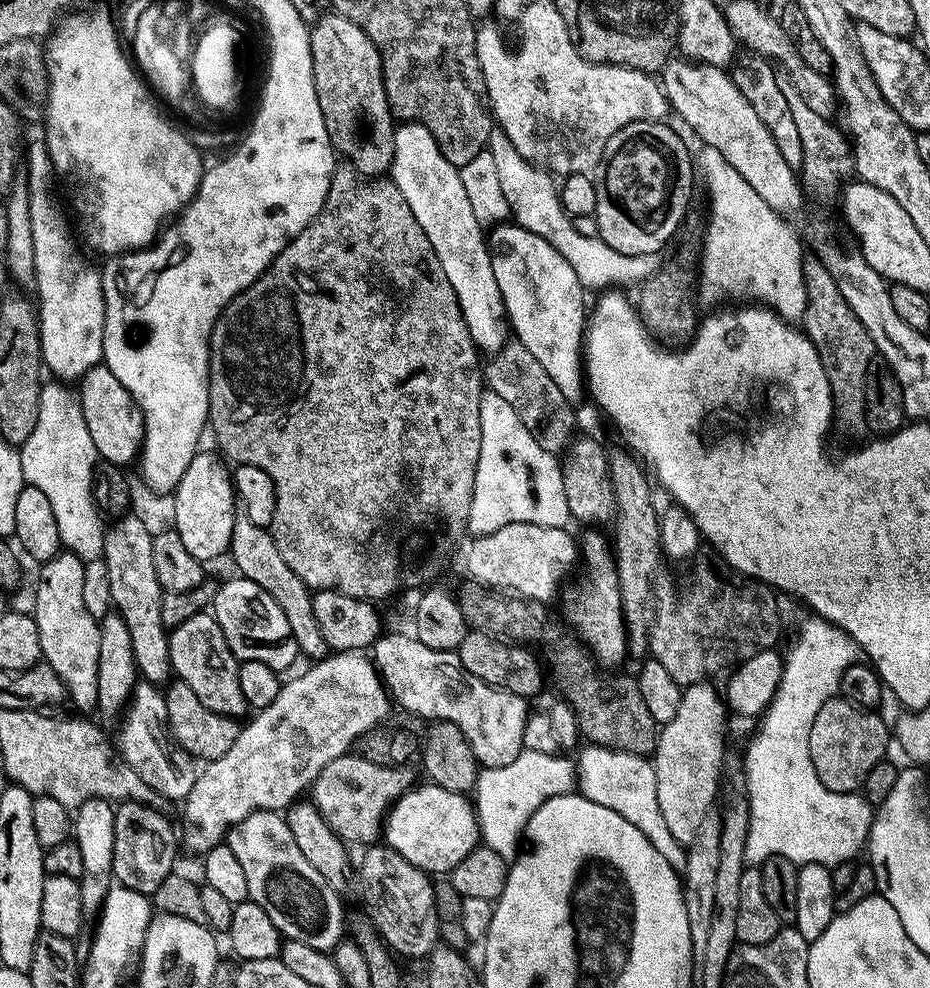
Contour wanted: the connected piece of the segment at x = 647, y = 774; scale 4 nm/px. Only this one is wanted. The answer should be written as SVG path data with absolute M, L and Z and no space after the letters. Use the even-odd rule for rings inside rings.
M588 744L581 750L580 757L575 757L574 763L579 795L590 798L590 802L598 802L598 806L606 806L606 810L614 810L614 814L622 814L626 822L634 822L672 868L684 869L686 848L666 827L662 806L658 806L656 765L649 757L605 748L603 744Z

